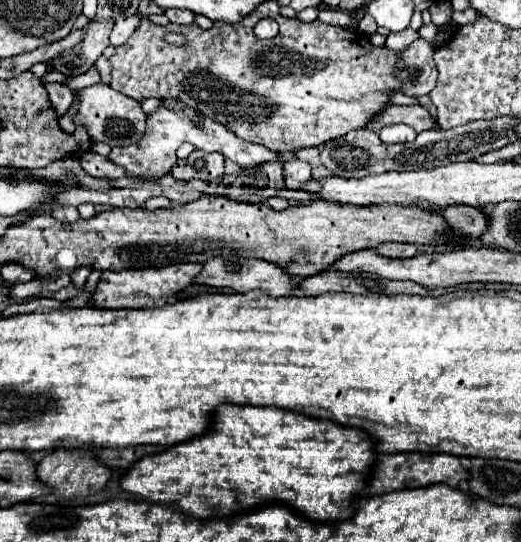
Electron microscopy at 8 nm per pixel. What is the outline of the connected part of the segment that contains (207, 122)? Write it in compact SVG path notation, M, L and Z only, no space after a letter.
M163 98L159 110L147 116L147 130L145 130L143 138L137 144L131 144L131 146L125 146L125 148L113 148L107 158L113 164L123 166L127 176L139 178L141 182L155 182L155 180L159 180L159 178L163 178L171 172L171 168L177 162L175 150L183 142L193 144L197 150L219 152L225 158L233 160L241 168L251 168L251 166L257 166L259 162L269 162L269 160L277 158L277 154L267 150L265 146L251 144L247 140L237 138L231 130L227 130L223 124L215 122L213 118L209 118L205 114L199 114L199 112L195 114L191 106L183 104L177 98Z

